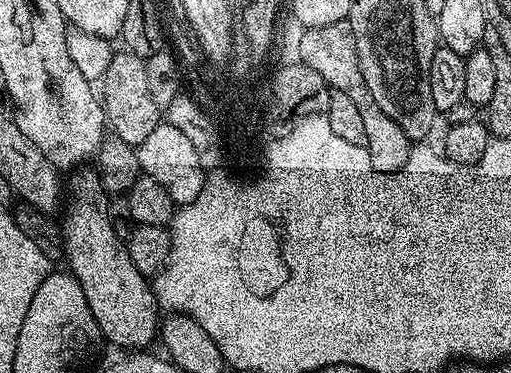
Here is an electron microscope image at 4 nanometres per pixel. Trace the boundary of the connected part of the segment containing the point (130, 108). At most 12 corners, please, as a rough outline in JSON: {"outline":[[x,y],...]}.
{"outline":[[115,52],[100,82],[109,132],[142,145],[160,124],[145,60]]}

